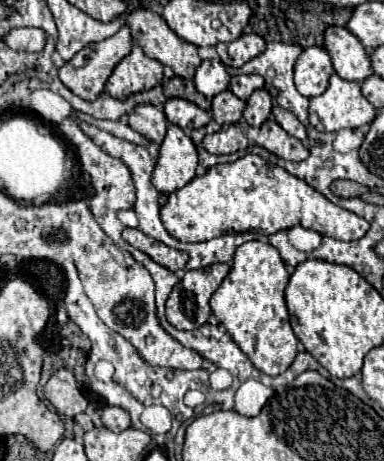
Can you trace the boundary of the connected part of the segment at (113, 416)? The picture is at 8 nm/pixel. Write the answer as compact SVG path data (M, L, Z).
M108 406L102 412L102 424L106 428L110 428L112 432L122 432L122 430L130 428L130 414L126 414L126 410L122 410L122 408Z

